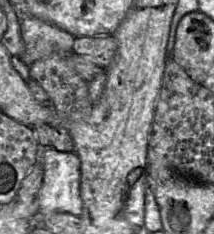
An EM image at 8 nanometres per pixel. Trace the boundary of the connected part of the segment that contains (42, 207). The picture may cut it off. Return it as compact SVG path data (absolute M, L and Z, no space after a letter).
M52 147L40 148L44 168L39 196L38 218L54 212L81 216L81 161L76 152L60 152Z

